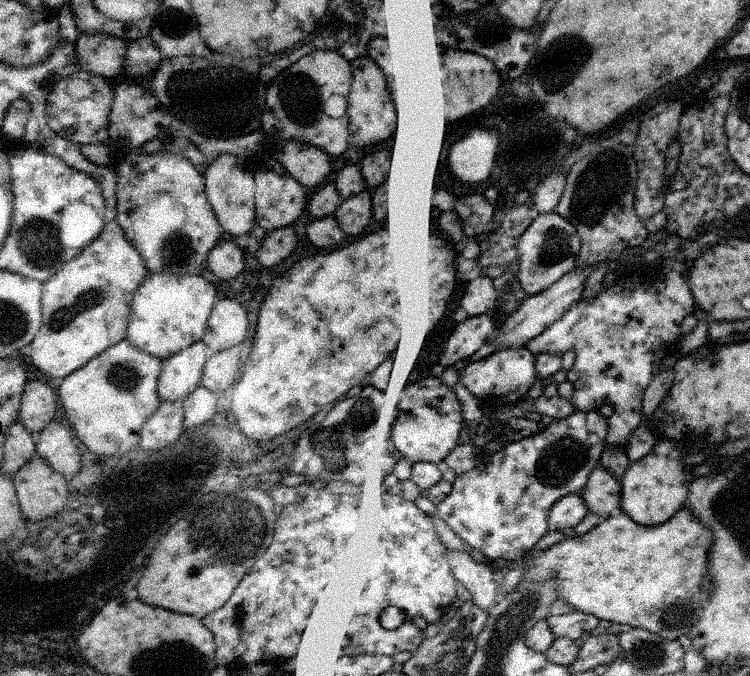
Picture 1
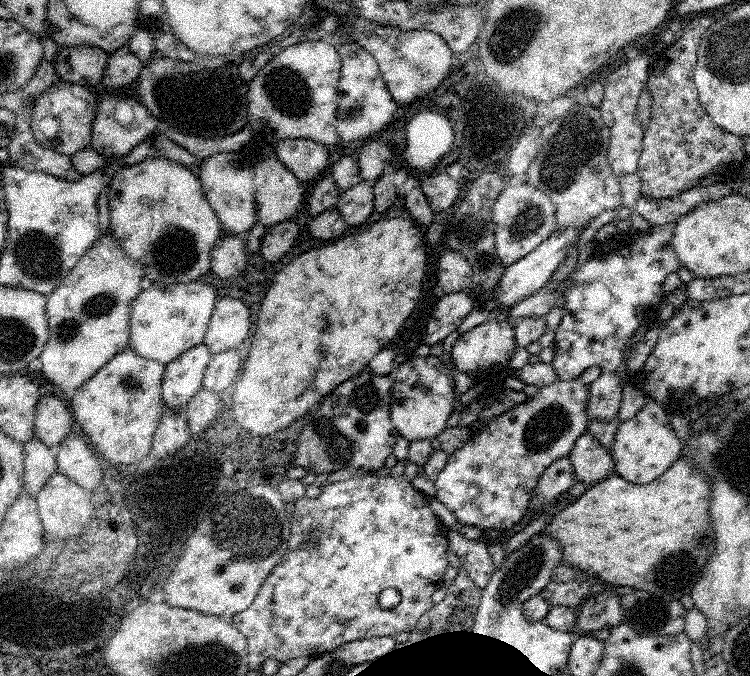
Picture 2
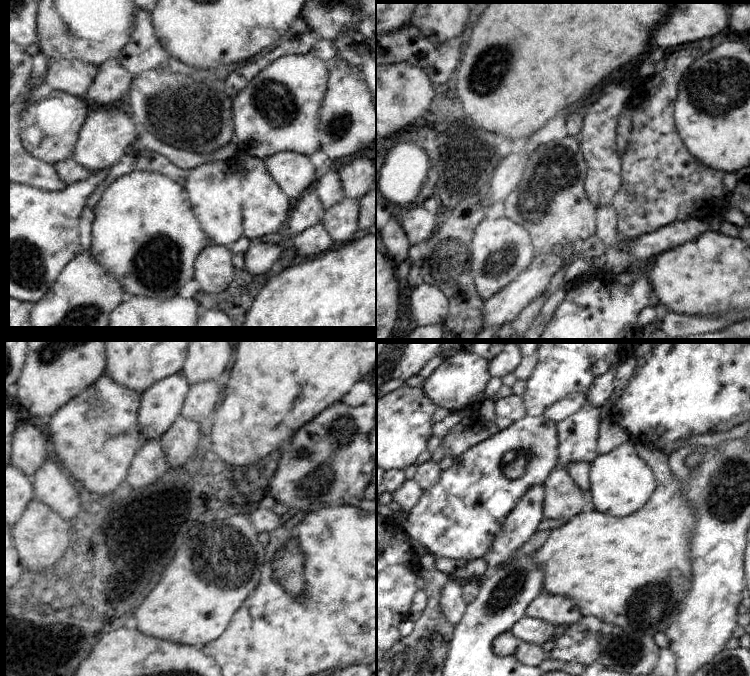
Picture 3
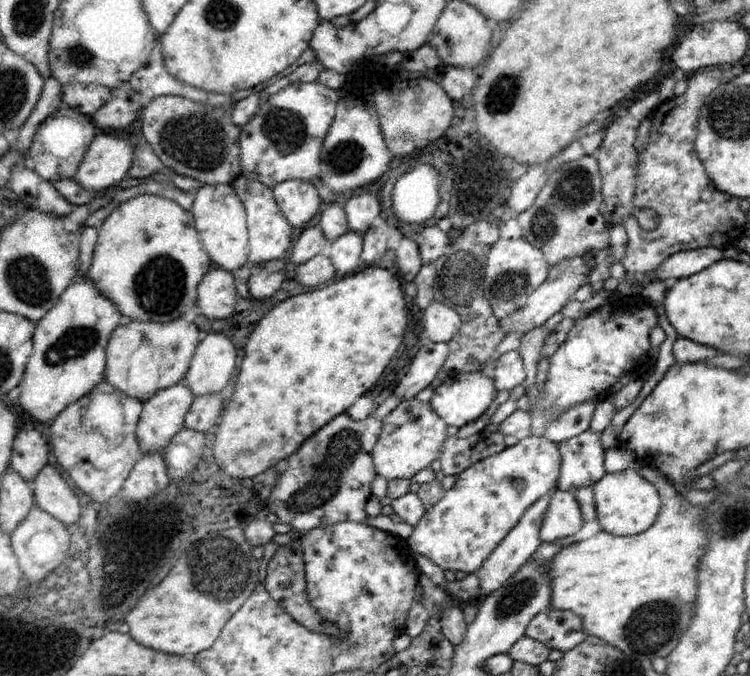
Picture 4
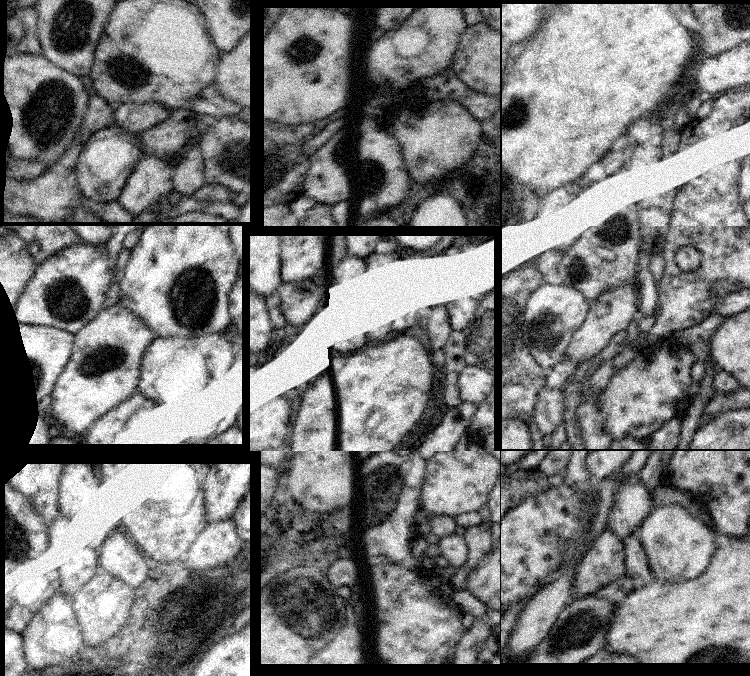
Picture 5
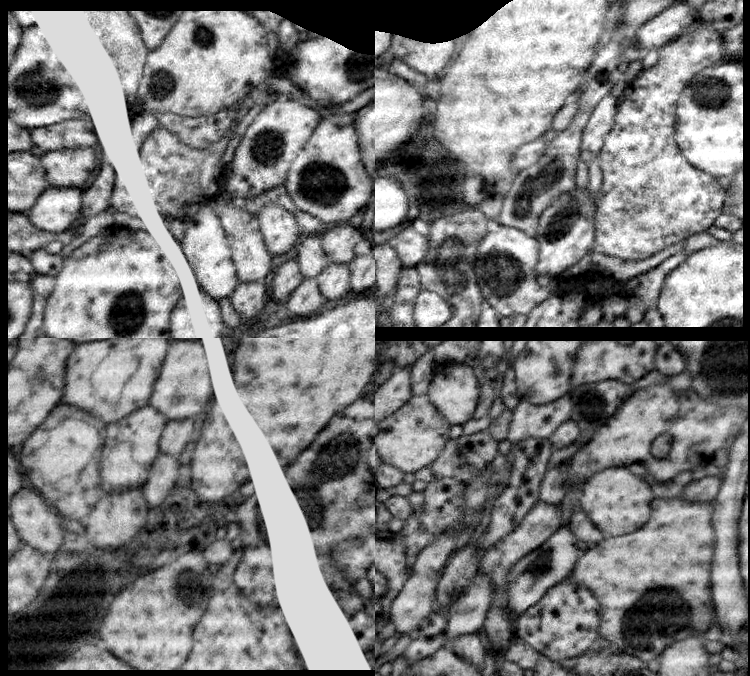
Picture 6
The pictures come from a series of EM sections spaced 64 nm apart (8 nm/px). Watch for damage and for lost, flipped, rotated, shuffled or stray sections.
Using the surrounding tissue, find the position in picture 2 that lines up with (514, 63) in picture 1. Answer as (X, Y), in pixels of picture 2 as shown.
(462, 36)

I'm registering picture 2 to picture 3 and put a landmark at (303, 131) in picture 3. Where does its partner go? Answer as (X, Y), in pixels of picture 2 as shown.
(316, 118)

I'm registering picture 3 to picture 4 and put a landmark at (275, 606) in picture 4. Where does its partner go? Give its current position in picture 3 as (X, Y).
(279, 595)

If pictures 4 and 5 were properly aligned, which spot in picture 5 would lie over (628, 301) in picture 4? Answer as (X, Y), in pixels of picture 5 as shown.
(669, 338)

